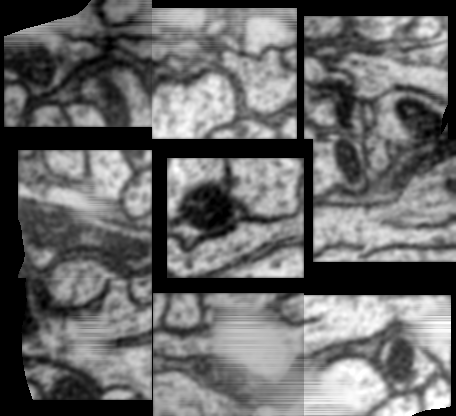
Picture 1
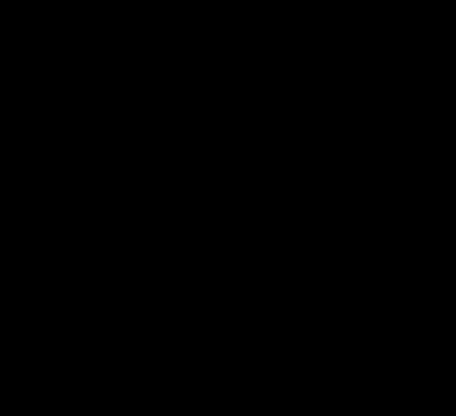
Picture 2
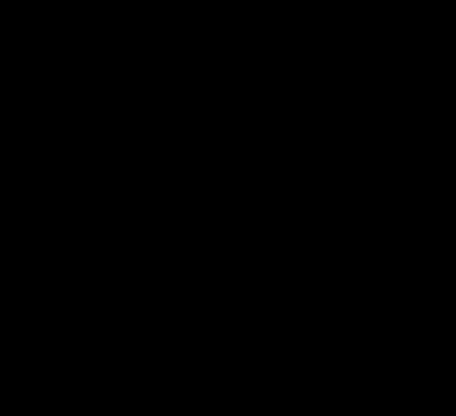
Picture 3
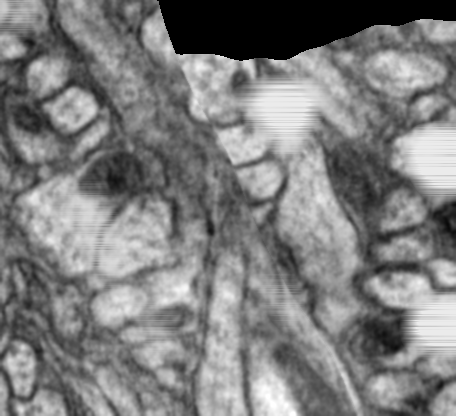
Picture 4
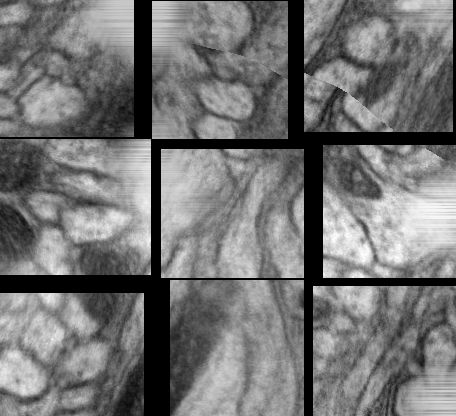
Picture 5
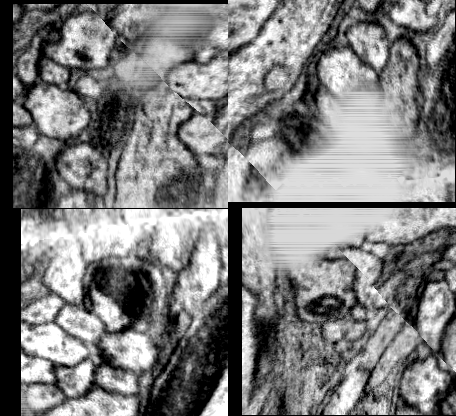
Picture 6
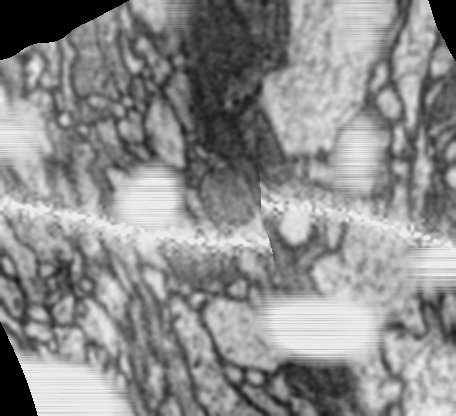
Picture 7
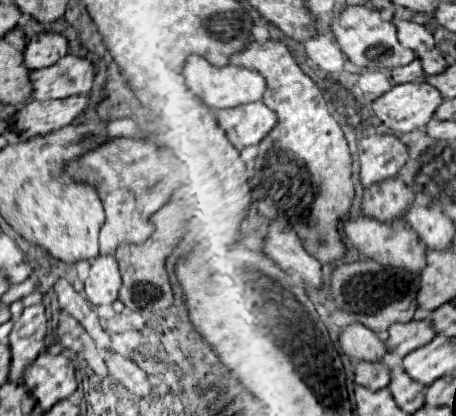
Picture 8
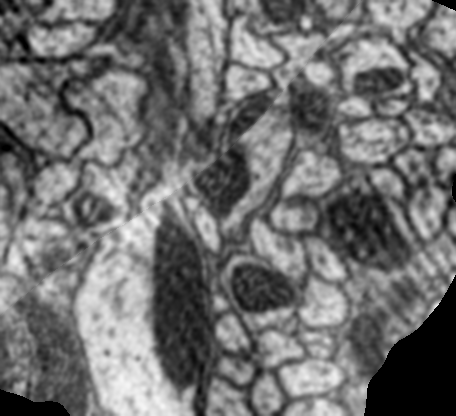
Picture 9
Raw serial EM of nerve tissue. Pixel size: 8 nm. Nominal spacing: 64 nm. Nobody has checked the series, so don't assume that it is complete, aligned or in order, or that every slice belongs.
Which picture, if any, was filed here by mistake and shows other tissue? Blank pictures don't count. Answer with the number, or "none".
7

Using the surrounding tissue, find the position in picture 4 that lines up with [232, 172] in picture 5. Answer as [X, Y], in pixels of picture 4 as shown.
[263, 219]

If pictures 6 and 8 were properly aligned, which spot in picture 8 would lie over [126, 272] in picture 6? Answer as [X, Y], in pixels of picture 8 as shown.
[379, 278]

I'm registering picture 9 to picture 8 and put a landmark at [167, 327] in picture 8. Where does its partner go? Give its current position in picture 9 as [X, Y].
[51, 288]

